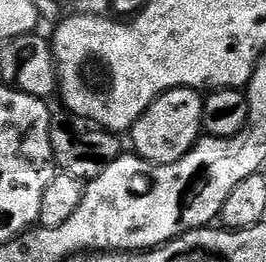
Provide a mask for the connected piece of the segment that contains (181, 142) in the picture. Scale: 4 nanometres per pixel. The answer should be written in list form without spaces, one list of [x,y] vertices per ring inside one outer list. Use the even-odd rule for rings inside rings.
[[[170,89],[159,96],[129,130],[130,148],[152,165],[168,165],[181,159],[203,133],[203,97],[193,89]]]

